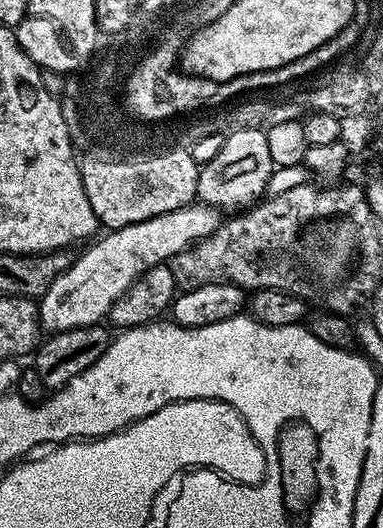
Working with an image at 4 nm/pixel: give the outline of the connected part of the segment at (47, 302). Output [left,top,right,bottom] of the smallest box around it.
[38,203,220,334]

